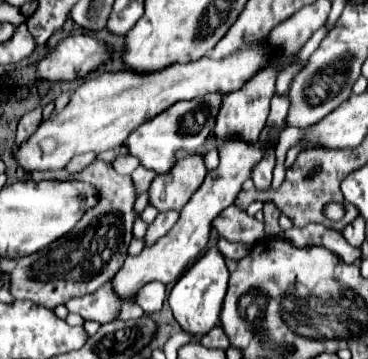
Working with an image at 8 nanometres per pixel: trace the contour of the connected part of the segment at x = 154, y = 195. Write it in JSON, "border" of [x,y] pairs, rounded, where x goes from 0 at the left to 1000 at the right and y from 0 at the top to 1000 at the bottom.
{"border":[[[552,432],[497,437],[459,482],[432,487],[410,504],[410,521],[399,532],[405,571],[416,571],[432,593],[465,582],[492,588],[497,571],[519,554],[524,532],[546,521],[557,482],[563,471],[552,460]]]}

